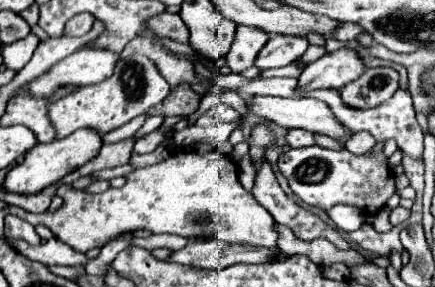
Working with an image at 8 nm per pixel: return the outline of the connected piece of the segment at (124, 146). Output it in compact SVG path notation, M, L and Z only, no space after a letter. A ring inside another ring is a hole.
M132 139L114 143L114 145L102 145L100 153L94 159L90 159L80 169L68 173L61 181L74 183L78 177L92 175L92 173L96 173L100 169L114 169L114 167L120 167L120 165L126 165L130 161L130 153L132 153Z

